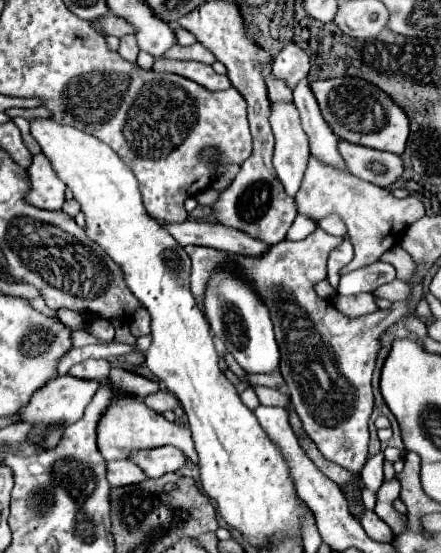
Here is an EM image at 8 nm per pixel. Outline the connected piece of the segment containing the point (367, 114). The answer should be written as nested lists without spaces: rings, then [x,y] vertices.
[[[331,78],[313,82],[313,94],[321,106],[321,114],[325,122],[329,122],[331,130],[345,138],[347,142],[357,142],[361,146],[387,150],[393,154],[403,154],[409,138],[409,118],[401,106],[397,106],[389,94],[385,94],[375,84],[363,78]]]

